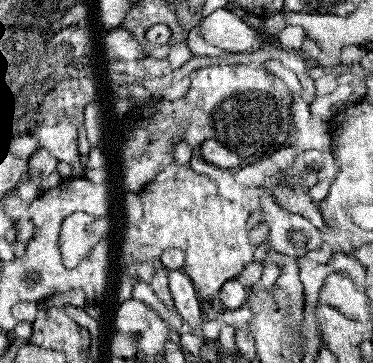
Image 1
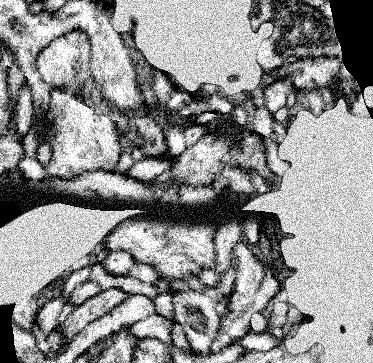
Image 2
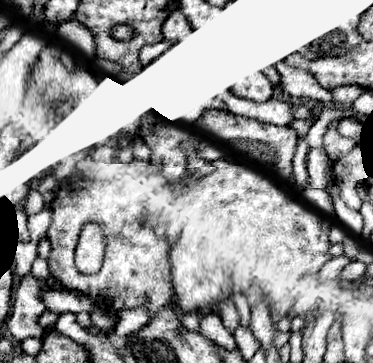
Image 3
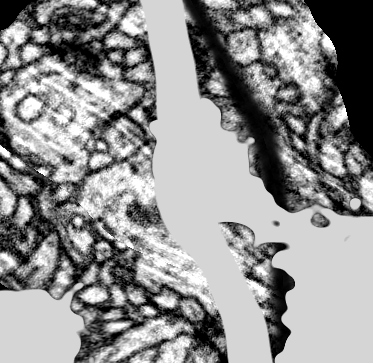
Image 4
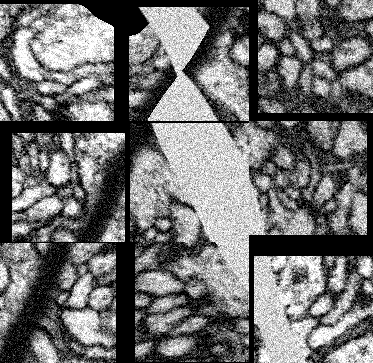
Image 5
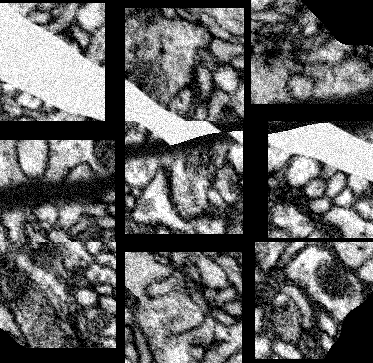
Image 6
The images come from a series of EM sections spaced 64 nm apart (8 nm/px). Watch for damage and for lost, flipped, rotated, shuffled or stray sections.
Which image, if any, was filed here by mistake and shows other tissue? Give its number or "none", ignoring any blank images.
none

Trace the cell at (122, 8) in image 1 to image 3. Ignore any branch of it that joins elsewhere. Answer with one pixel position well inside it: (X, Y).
(62, 6)

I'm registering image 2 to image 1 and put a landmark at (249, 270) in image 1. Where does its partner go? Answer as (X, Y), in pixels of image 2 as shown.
(145, 269)

